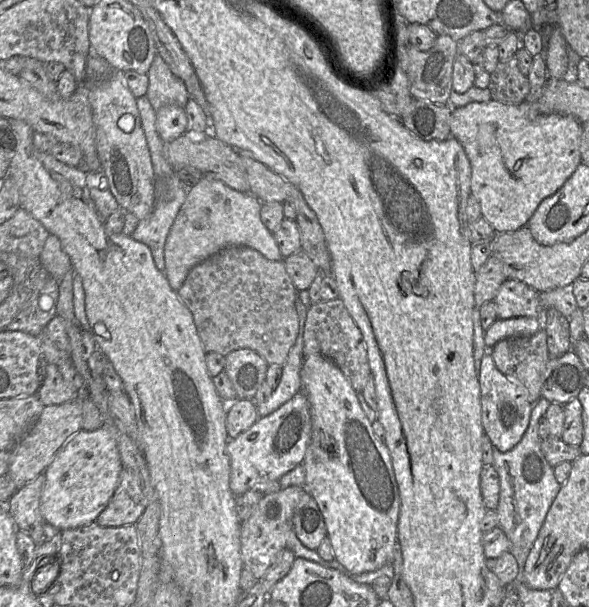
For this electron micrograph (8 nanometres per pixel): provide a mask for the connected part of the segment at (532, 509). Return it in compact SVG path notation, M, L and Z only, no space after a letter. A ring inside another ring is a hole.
M540 398L534 403L529 425L519 443L507 452L501 452L493 446L493 467L499 475L500 493L496 508L498 526L504 531L511 546L509 552L516 558L520 574L528 554L538 536L546 514L557 496L561 484L556 480L554 467L545 459L541 450L541 438L538 435L538 422L551 402Z

